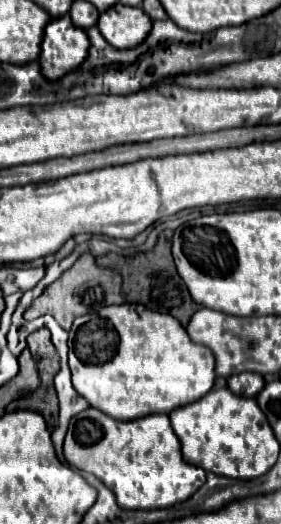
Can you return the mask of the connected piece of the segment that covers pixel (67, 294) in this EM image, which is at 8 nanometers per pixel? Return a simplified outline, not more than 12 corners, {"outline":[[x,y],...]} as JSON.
{"outline":[[83,253],[23,313],[75,317],[123,303],[121,277]]}

